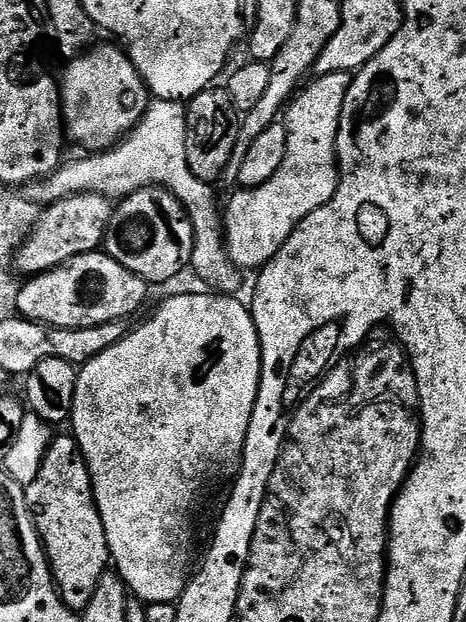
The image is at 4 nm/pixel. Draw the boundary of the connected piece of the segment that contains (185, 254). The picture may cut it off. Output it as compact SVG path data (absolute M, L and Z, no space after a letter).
M154 186L133 192L114 207L103 248L119 266L127 266L127 270L156 286L175 279L190 267L193 241L193 227L185 205L173 192Z

